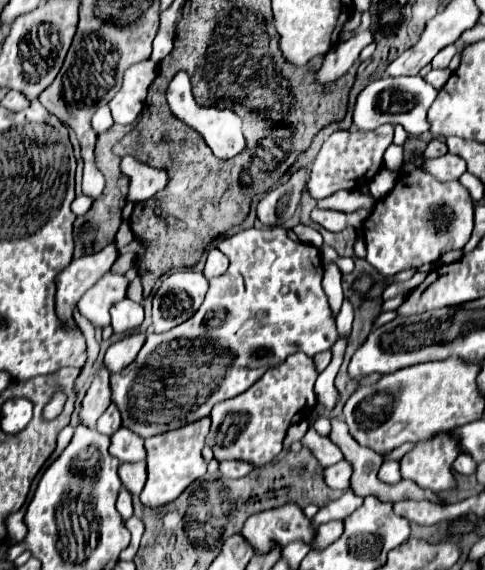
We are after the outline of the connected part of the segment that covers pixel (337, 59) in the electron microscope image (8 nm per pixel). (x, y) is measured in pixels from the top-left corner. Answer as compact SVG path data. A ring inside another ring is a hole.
M369 29L355 33L347 43L335 45L327 55L323 67L317 71L317 79L321 83L335 81L347 73L347 69L357 61L363 47L367 47L373 41L373 33Z

